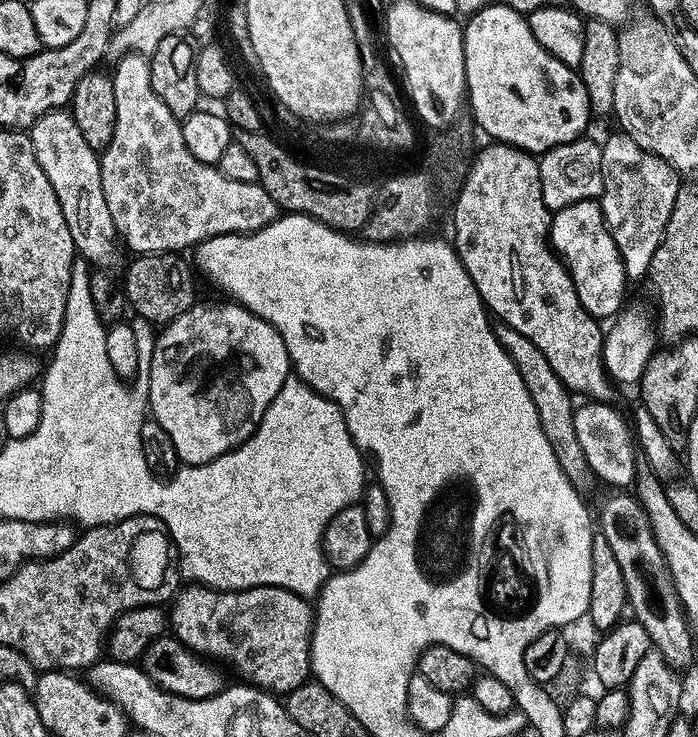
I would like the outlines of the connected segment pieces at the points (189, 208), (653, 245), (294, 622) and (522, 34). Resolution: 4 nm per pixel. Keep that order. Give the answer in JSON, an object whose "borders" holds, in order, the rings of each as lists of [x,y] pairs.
{"borders":[[[[140,55],[124,56],[118,60],[115,66],[117,68],[112,76],[112,81],[114,82],[114,98],[118,98],[118,122],[114,126],[114,138],[110,142],[110,146],[100,156],[102,190],[106,190],[106,202],[110,205],[110,214],[114,214],[114,226],[117,233],[122,237],[123,243],[125,240],[133,248],[133,253],[174,252],[184,254],[187,253],[187,248],[189,250],[195,249],[197,246],[205,244],[207,240],[214,239],[215,236],[234,236],[260,232],[268,224],[280,219],[282,209],[274,202],[274,198],[270,198],[270,194],[259,182],[247,184],[246,182],[230,181],[223,175],[219,167],[198,162],[198,158],[194,158],[194,154],[190,154],[190,150],[186,146],[183,123],[177,120],[174,114],[170,114],[170,110],[166,110],[166,102],[162,102],[162,98],[158,98],[158,94],[154,94],[152,65],[149,57]]],[[[625,134],[610,137],[608,144],[603,145],[603,149],[604,194],[598,203],[604,210],[604,220],[618,246],[629,281],[636,282],[640,279],[643,281],[649,275],[654,256],[664,240],[664,235],[667,234],[667,224],[670,222],[671,215],[674,214],[675,202],[681,185],[678,181],[676,182],[678,176],[672,165],[660,160],[657,156],[644,152]]],[[[188,586],[175,597],[172,606],[170,628],[175,639],[213,662],[233,664],[244,679],[241,681],[272,694],[290,694],[309,683],[314,608],[305,597],[285,588],[218,592],[214,588]]],[[[493,2],[491,5],[489,5],[488,8],[482,9],[479,13],[477,13],[476,15],[473,15],[471,19],[469,19],[467,22],[469,22],[469,24],[466,24],[466,27],[464,28],[464,49],[466,50],[466,78],[468,79],[468,94],[467,94],[466,100],[467,100],[467,103],[470,105],[470,112],[472,108],[473,114],[476,115],[477,121],[475,120],[475,123],[478,125],[478,128],[479,128],[478,123],[480,123],[481,130],[484,131],[486,135],[492,136],[488,138],[491,138],[493,141],[496,141],[502,144],[508,144],[510,148],[520,148],[524,152],[530,152],[533,154],[543,154],[543,153],[549,152],[550,150],[554,150],[558,146],[566,146],[567,144],[573,144],[575,140],[581,139],[581,137],[583,137],[585,133],[587,133],[584,131],[587,130],[588,123],[590,123],[591,120],[594,120],[594,113],[592,110],[592,103],[590,102],[590,94],[586,90],[584,81],[580,79],[579,71],[577,71],[577,69],[571,68],[570,66],[566,66],[562,62],[558,62],[558,58],[554,58],[553,56],[551,56],[551,54],[548,53],[546,49],[542,47],[542,45],[540,45],[540,43],[538,42],[538,38],[534,38],[534,34],[530,30],[530,26],[528,25],[528,21],[524,14],[516,13],[514,10],[506,7],[505,5],[500,5],[497,2]]]]}

